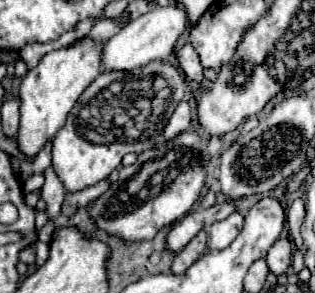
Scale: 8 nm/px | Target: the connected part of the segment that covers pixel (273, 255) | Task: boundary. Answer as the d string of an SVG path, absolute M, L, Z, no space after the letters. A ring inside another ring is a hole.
M289 239L275 241L265 257L269 271L275 275L285 275L291 267L291 253L293 253L293 245Z

